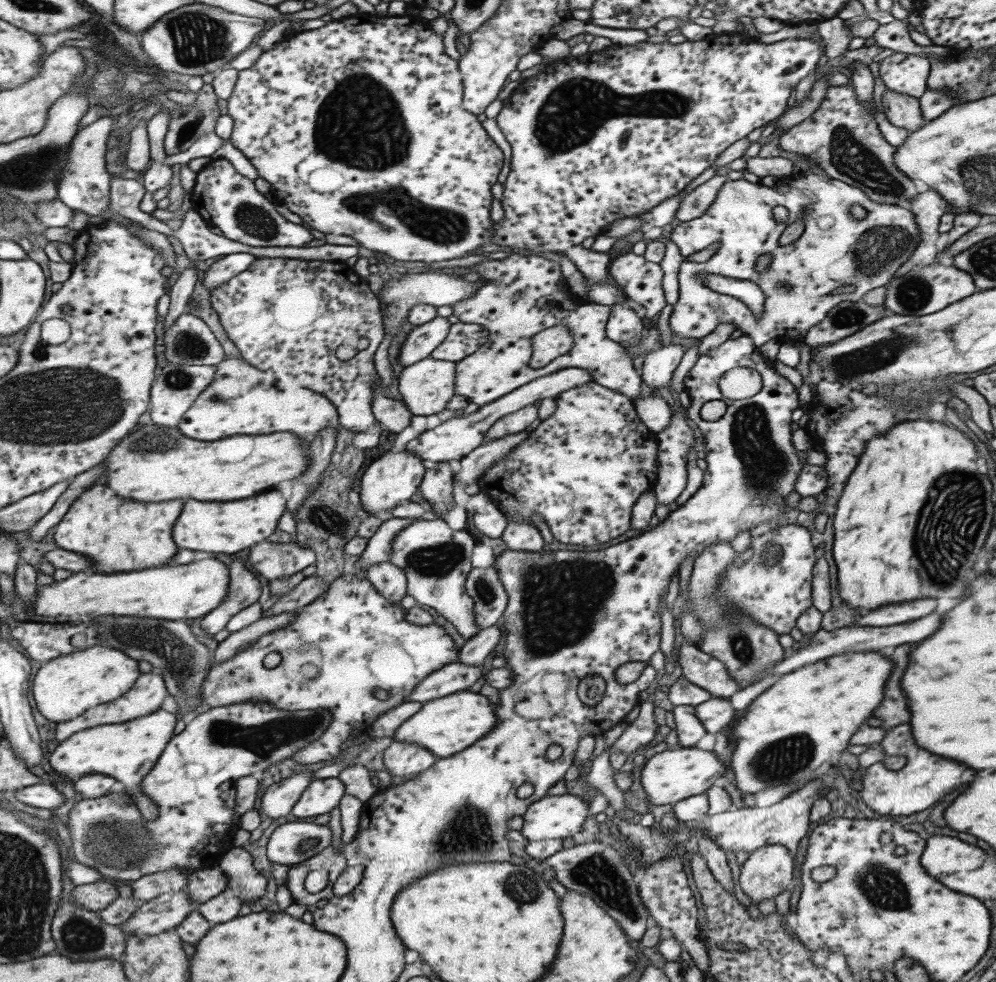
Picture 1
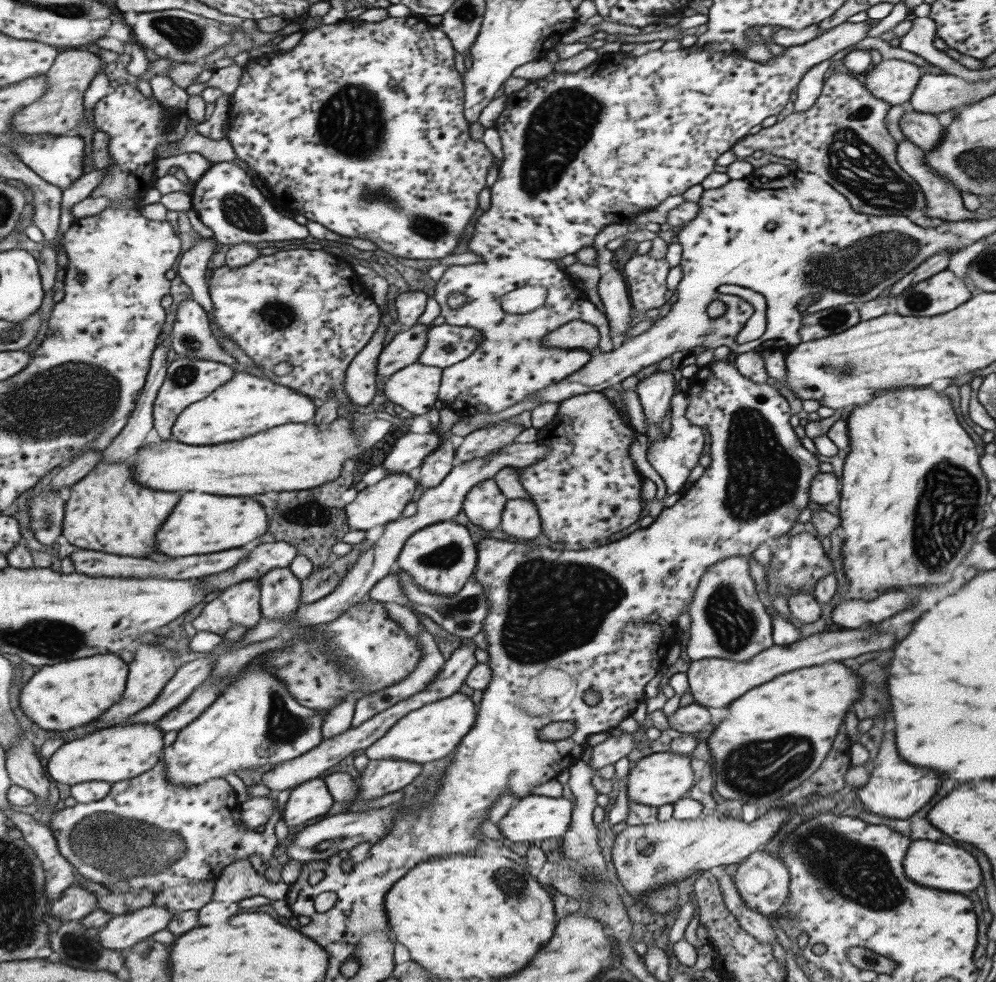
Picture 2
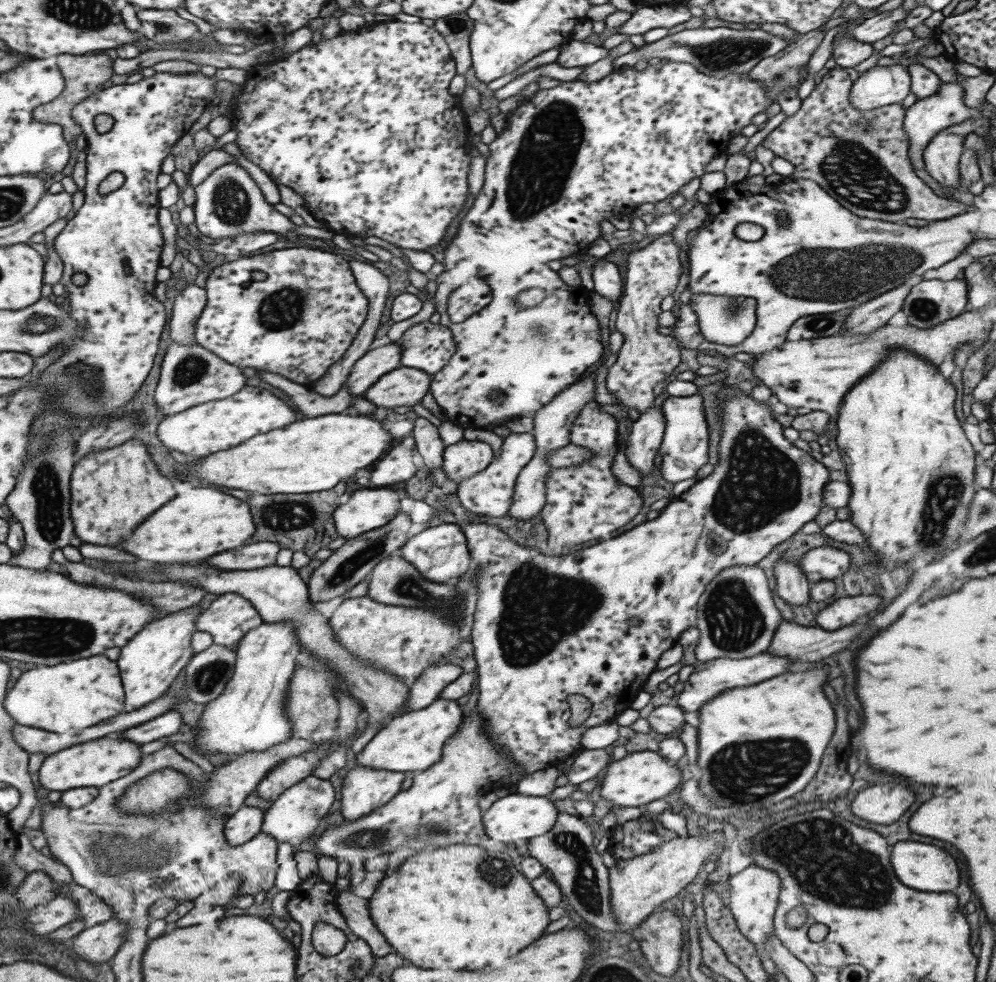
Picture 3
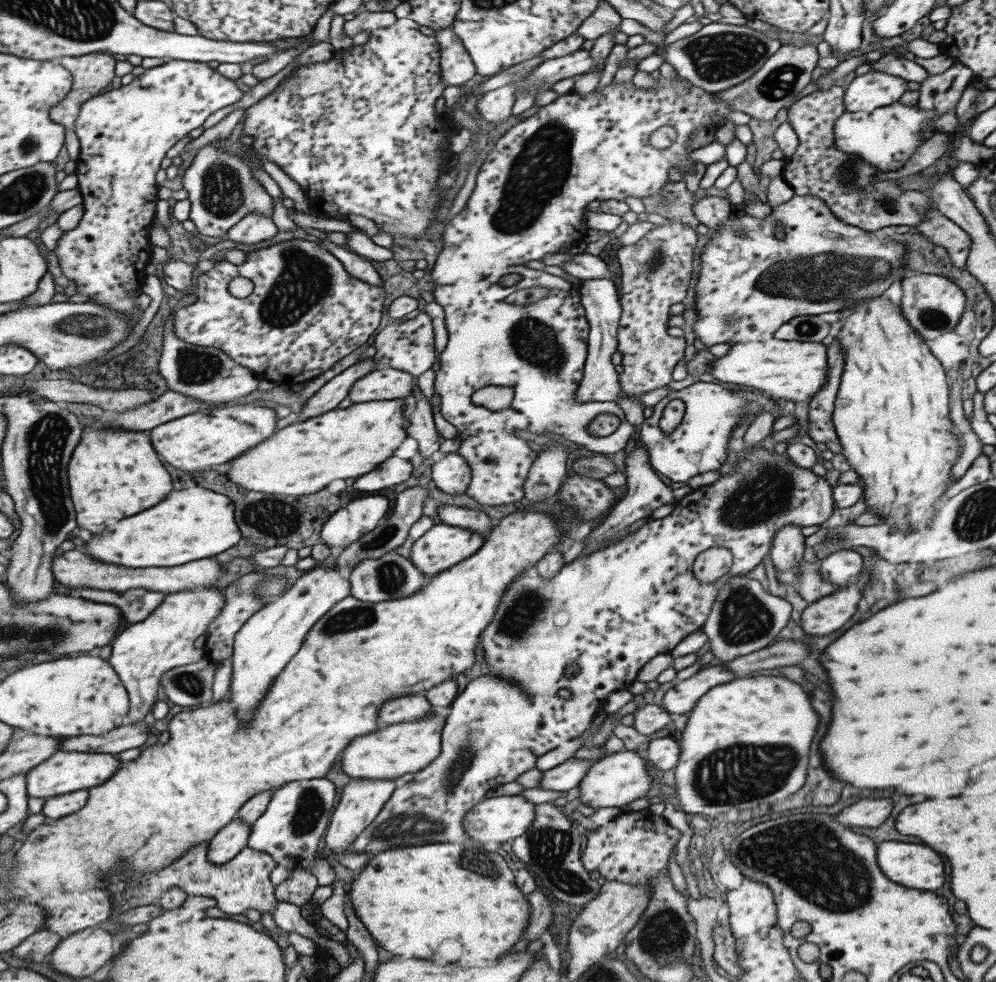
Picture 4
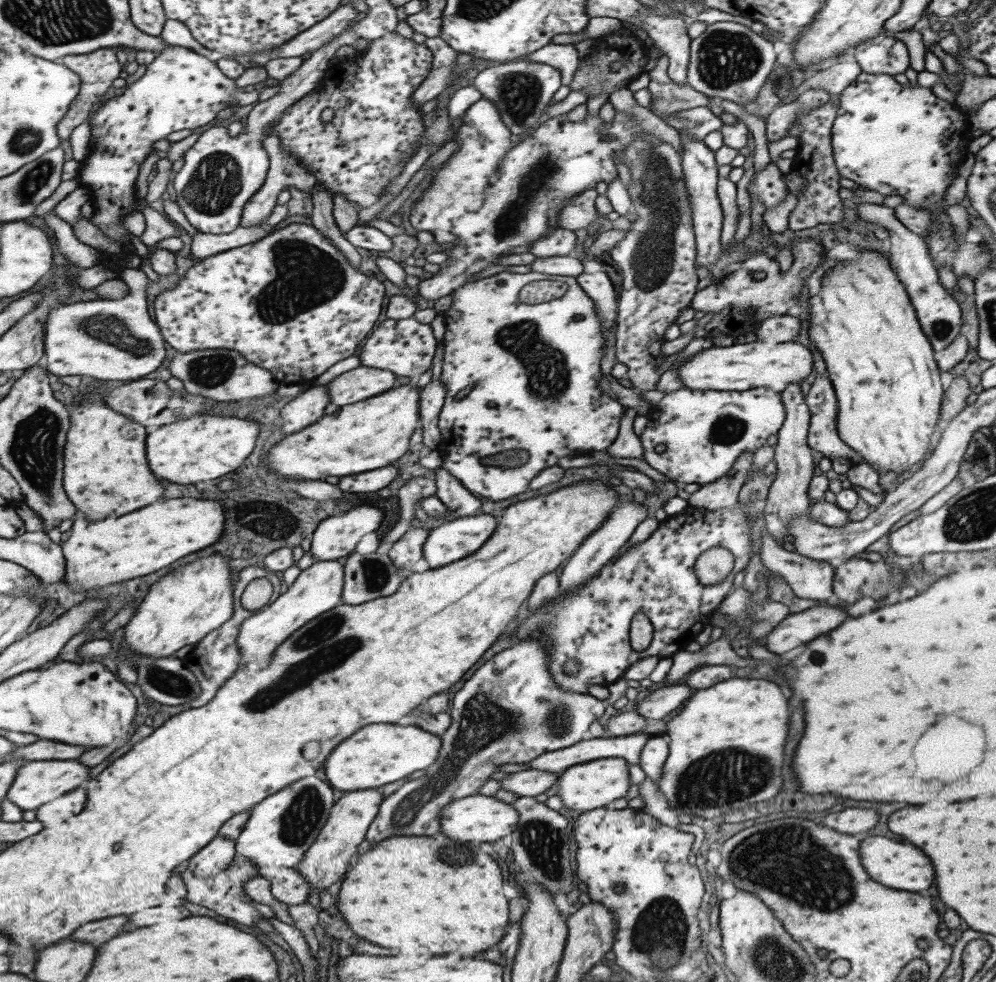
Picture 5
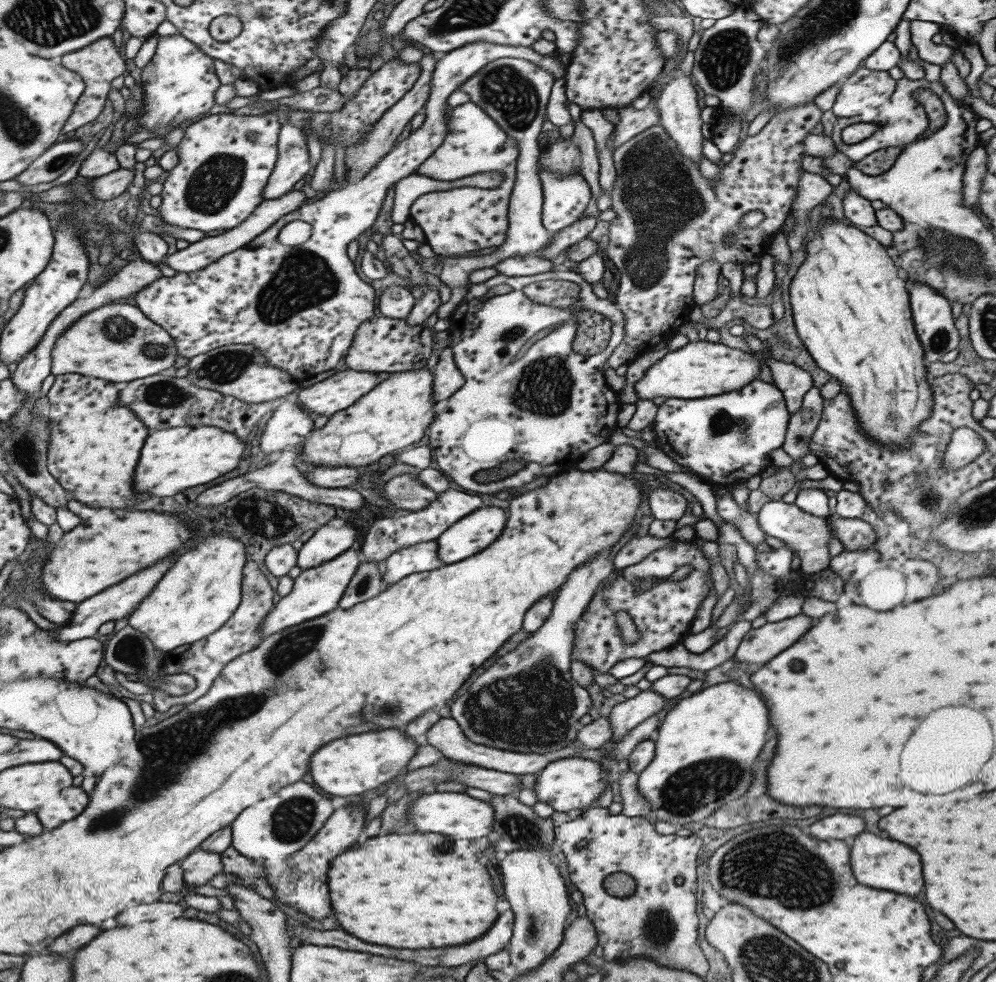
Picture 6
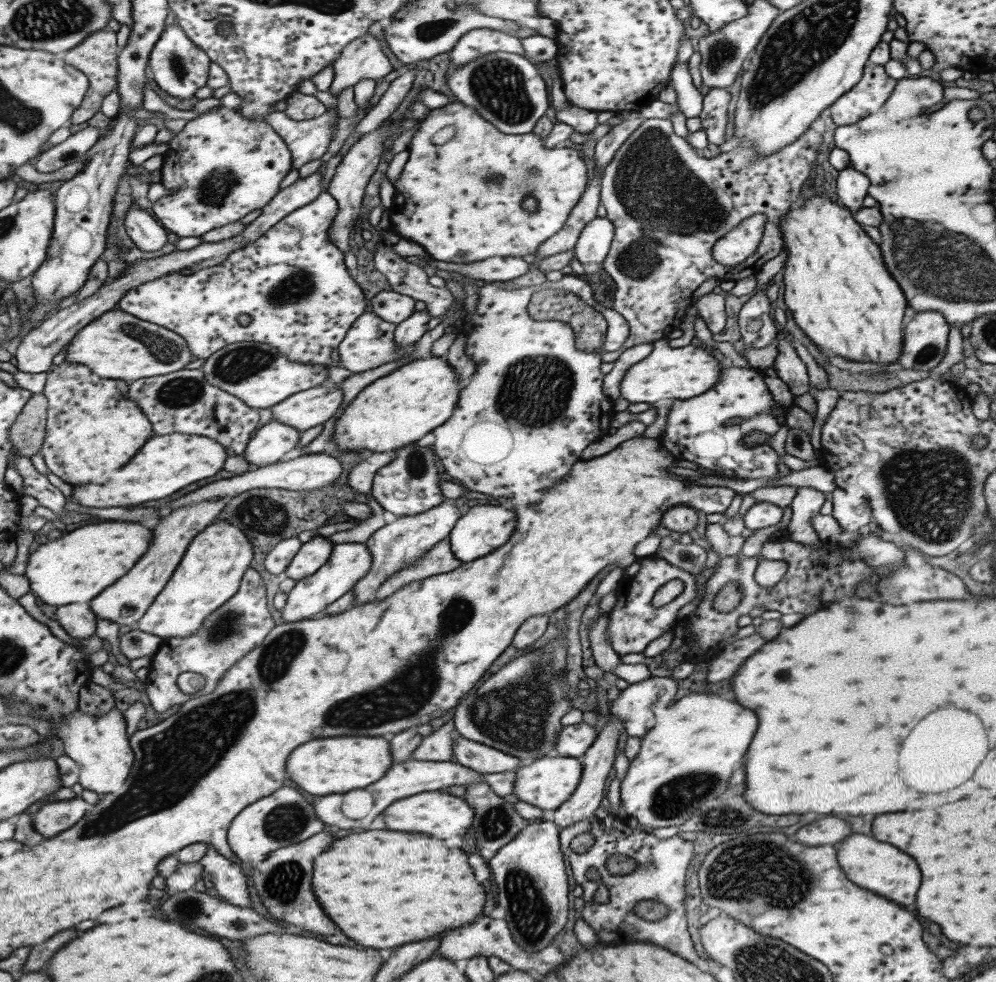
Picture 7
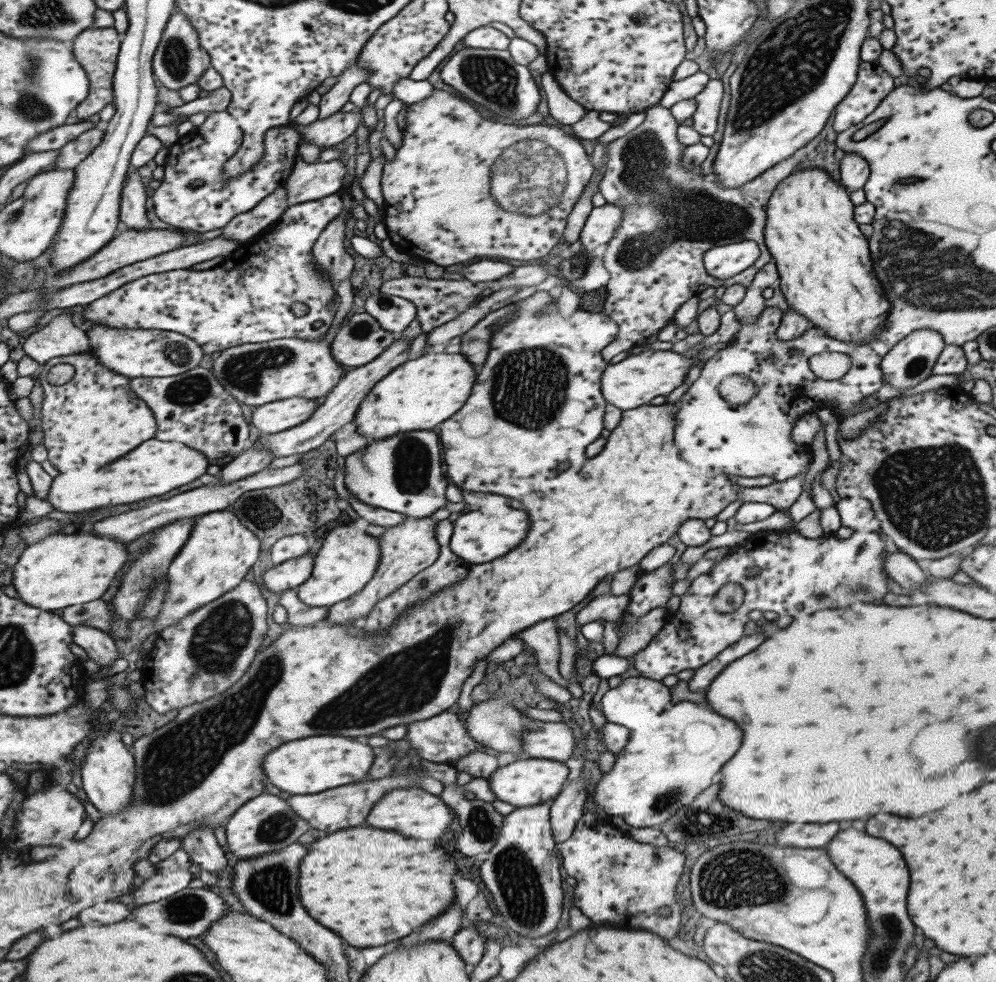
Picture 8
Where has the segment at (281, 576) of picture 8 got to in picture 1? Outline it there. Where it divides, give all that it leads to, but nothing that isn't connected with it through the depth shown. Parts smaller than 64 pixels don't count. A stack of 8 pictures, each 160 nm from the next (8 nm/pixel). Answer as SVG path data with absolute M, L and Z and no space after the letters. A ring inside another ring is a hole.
M406 450L394 452L387 451L367 466L360 479L359 517L371 515L377 516L380 512L392 509L395 505L407 502L419 488L425 468L421 465L418 456Z

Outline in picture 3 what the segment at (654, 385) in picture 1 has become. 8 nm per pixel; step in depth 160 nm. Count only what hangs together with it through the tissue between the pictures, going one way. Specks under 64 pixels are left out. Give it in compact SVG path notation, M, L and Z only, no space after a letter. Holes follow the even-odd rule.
M651 405L645 412L641 412L636 421L631 422L624 455L627 462L639 472L640 476L645 476L653 468L653 458L660 447L662 434L664 431L664 418L660 407Z

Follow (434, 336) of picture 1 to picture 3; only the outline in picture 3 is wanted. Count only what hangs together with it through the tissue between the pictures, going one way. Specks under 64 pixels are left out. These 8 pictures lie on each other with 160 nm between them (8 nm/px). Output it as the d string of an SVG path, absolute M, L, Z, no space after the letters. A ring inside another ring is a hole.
M398 341L386 342L377 348L370 348L353 363L343 385L352 396L361 395L383 374L398 368L399 357Z

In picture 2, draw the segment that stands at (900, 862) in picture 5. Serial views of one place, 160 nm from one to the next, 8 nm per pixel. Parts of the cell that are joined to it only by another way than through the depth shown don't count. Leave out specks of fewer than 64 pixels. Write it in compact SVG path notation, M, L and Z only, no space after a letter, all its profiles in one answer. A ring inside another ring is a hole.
M913 840L902 856L902 869L913 884L947 892L969 892L979 886L979 866L971 854L951 844L935 844L929 840Z

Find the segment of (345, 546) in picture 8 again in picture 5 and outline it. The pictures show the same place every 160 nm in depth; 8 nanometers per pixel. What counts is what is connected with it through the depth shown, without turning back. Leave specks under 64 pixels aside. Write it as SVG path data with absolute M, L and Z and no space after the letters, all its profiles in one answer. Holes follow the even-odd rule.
M319 561L313 562L308 568L300 570L301 574L287 588L284 594L279 594L269 606L249 616L242 622L237 634L237 648L239 648L240 664L246 667L259 668L268 663L275 648L291 636L303 623L313 620L319 614L324 614L341 604L343 585L342 561Z

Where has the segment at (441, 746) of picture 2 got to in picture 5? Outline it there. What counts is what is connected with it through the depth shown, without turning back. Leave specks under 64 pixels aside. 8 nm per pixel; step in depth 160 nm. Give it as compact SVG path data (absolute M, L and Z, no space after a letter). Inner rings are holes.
M369 724L359 728L355 734L339 742L337 746L331 749L331 754L327 760L322 762L323 774L326 774L325 780L329 786L335 790L341 790L345 793L354 790L365 790L367 788L377 788L388 782L393 782L409 776L415 770L423 770L435 762L440 752L440 738L421 730L417 725L400 726L397 724Z

